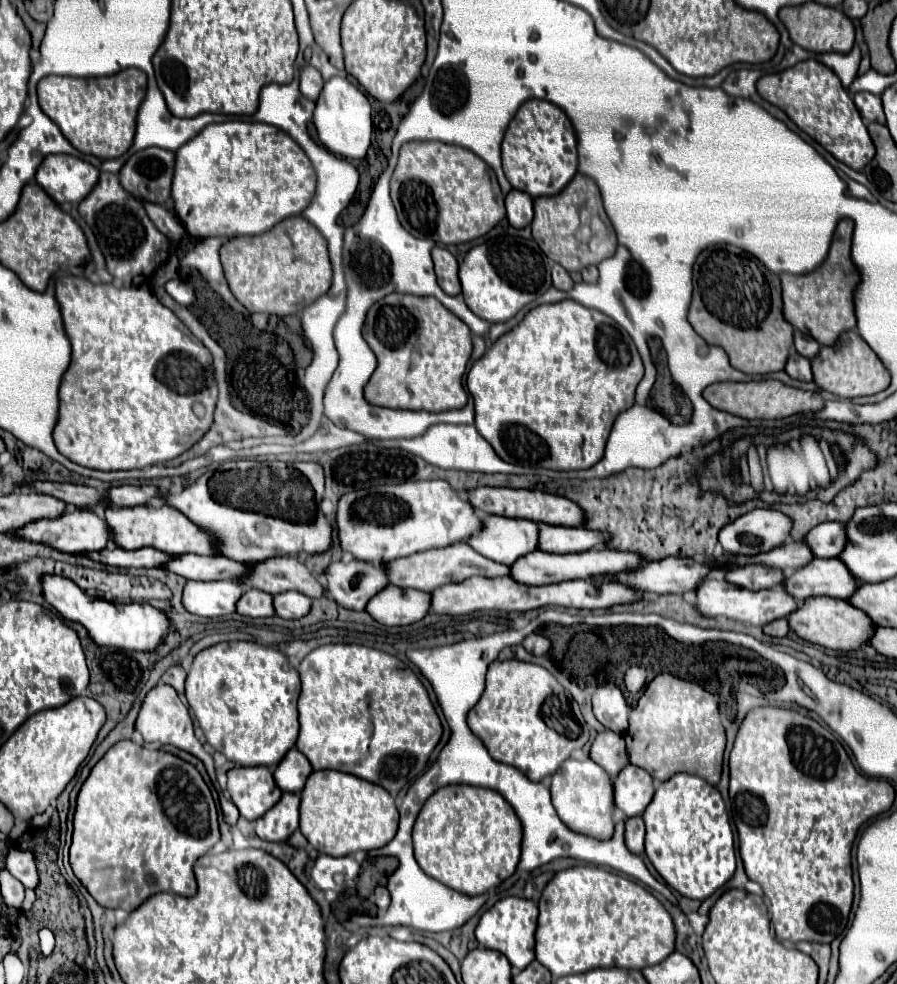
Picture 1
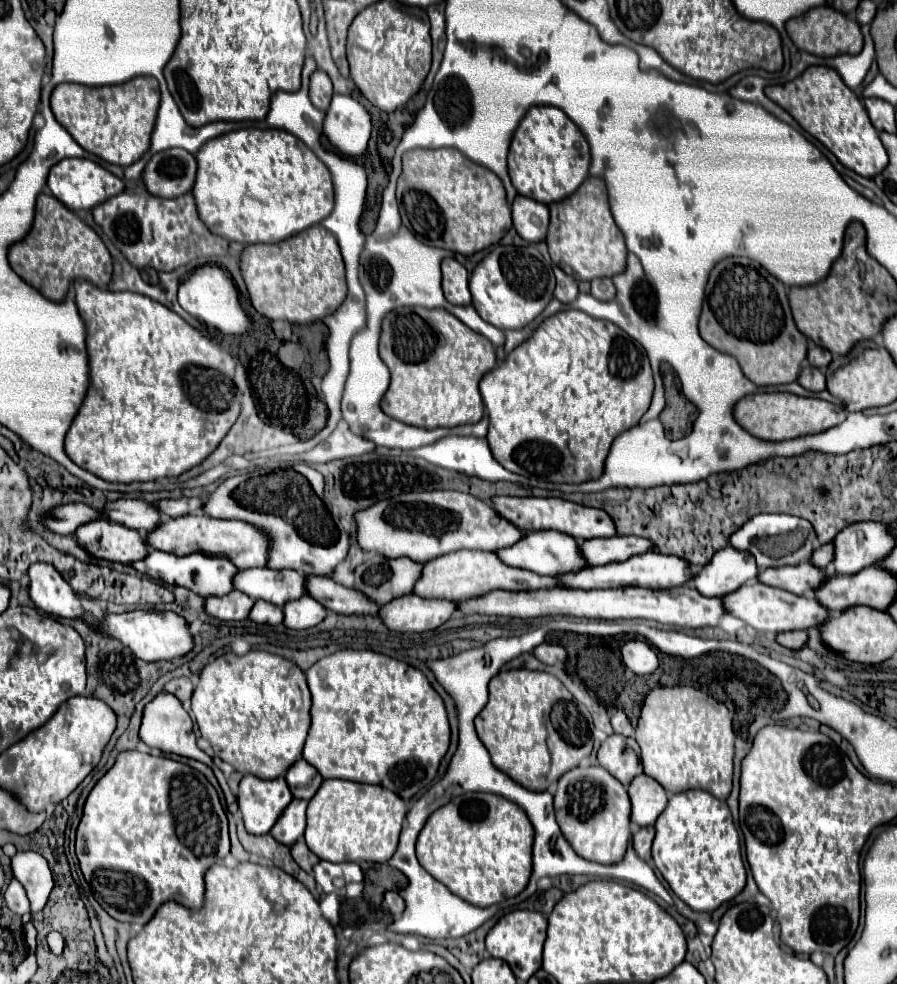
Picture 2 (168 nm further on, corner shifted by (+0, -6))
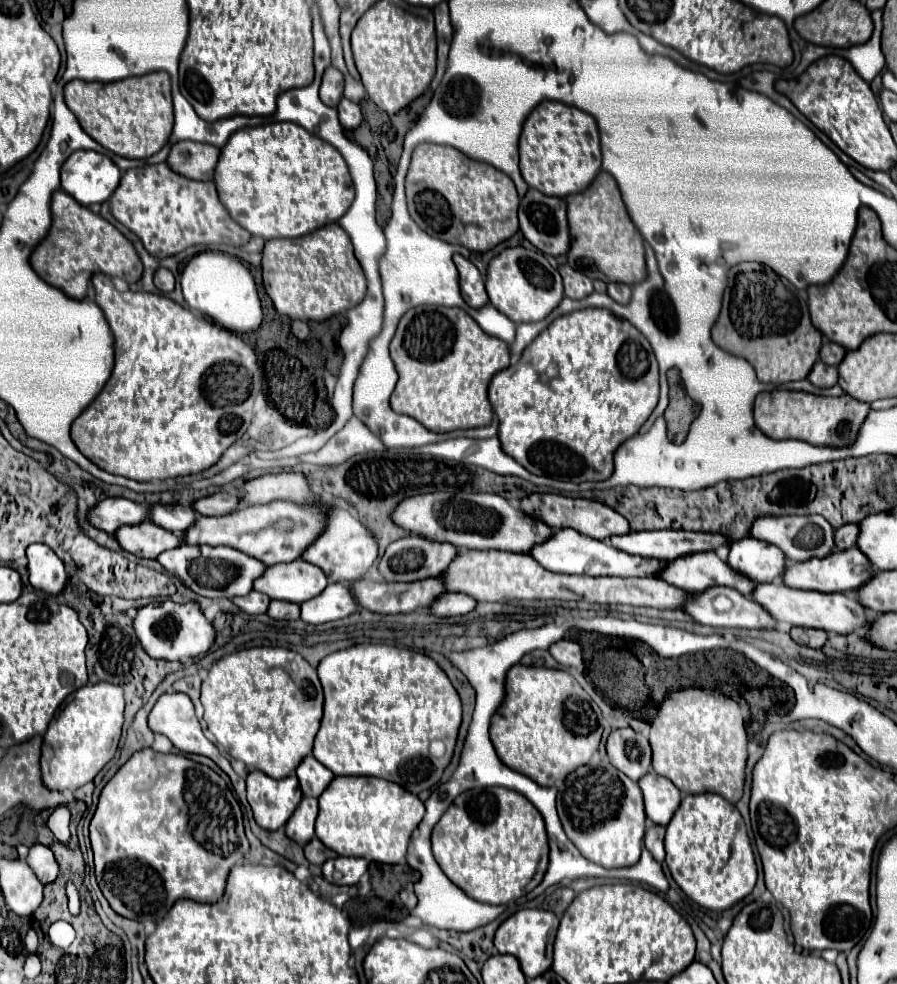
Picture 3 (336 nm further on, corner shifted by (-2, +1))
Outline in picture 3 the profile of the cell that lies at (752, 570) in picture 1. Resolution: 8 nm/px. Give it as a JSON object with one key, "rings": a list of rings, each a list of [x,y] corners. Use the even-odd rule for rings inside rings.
{"rings":[[[851,547],[845,551],[831,553],[825,559],[807,559],[803,563],[789,563],[787,573],[783,573],[783,583],[795,589],[811,589],[821,593],[847,593],[861,589],[877,571],[869,563],[869,559],[861,553],[861,549]]]}

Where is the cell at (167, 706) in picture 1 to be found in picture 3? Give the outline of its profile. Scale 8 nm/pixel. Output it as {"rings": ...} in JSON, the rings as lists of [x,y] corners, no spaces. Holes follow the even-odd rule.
{"rings":[[[165,693],[157,699],[153,711],[149,713],[149,727],[155,731],[155,733],[163,733],[171,739],[171,743],[181,751],[181,753],[197,753],[197,755],[205,755],[209,759],[213,759],[233,781],[233,785],[237,785],[239,777],[235,775],[235,771],[231,769],[231,763],[219,753],[219,749],[203,735],[201,731],[201,725],[199,725],[199,719],[195,717],[195,709],[193,709],[193,703],[191,699],[185,695],[185,693]]]}

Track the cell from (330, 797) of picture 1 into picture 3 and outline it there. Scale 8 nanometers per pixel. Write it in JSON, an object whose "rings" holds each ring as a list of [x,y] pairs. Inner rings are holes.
{"rings":[[[335,777],[319,797],[317,837],[339,856],[363,857],[377,863],[401,863],[407,855],[411,833],[425,815],[423,801],[387,779]]]}

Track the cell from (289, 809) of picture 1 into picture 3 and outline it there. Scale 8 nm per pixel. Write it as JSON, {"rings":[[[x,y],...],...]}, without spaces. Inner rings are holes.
{"rings":[[[303,797],[303,805],[295,811],[295,817],[285,825],[287,837],[299,841],[299,845],[307,845],[315,837],[315,819],[319,813],[319,803],[315,797]]]}

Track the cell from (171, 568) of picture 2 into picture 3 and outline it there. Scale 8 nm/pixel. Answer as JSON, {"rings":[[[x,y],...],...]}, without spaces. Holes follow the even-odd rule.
{"rings":[[[183,545],[179,549],[171,549],[157,559],[173,577],[181,579],[193,593],[209,599],[219,597],[243,597],[253,591],[253,581],[263,575],[267,569],[255,557],[245,555],[233,547],[211,547],[211,545]]]}

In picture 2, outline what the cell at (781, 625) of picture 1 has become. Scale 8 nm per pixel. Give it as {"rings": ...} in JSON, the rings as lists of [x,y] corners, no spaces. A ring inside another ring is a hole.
{"rings":[[[793,630],[793,632],[781,632],[775,636],[775,640],[781,644],[781,646],[787,646],[787,648],[801,648],[807,640],[807,632],[801,632],[801,630]]]}

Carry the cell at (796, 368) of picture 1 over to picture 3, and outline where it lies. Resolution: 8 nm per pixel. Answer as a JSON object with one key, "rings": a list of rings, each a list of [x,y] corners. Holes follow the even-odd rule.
{"rings":[[[817,361],[813,367],[813,373],[807,379],[815,387],[833,387],[839,379],[839,373],[837,373],[837,367],[831,367],[831,365],[825,365],[823,361]]]}

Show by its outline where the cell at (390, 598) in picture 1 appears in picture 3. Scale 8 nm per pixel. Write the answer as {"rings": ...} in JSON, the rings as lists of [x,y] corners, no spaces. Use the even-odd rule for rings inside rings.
{"rings":[[[449,593],[447,597],[439,597],[435,601],[435,607],[431,607],[431,613],[439,617],[449,617],[449,615],[467,615],[473,611],[477,601],[465,593]]]}

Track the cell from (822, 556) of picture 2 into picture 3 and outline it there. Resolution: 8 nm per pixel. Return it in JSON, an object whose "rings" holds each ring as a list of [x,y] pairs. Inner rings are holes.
{"rings":[[[849,523],[843,525],[839,531],[835,531],[835,543],[839,549],[849,549],[857,545],[857,535],[859,535],[859,525],[857,523]]]}

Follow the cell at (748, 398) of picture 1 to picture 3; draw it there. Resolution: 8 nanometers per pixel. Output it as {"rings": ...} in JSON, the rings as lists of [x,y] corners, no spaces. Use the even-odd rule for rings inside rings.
{"rings":[[[771,391],[761,393],[755,401],[755,423],[771,439],[799,439],[823,447],[853,445],[861,423],[869,413],[869,403],[857,401],[849,395],[821,397],[801,391]]]}

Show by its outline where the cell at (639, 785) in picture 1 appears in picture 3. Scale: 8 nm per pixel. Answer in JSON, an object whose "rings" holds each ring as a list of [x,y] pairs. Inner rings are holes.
{"rings":[[[647,773],[639,787],[645,797],[645,813],[655,825],[667,825],[681,803],[681,791],[667,779],[657,773]]]}

